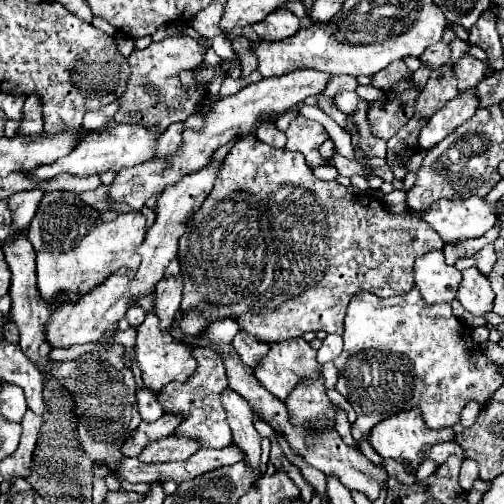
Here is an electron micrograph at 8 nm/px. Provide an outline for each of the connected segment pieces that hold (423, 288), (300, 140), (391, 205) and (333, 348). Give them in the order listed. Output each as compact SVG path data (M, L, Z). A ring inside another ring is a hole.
M432 250L414 262L414 284L426 304L452 302L456 298L462 274L444 262L442 250Z
M298 116L290 128L286 130L286 136L288 136L288 142L286 142L286 148L288 150L294 150L294 152L302 152L304 158L306 158L306 164L310 168L316 168L316 166L326 166L330 164L328 160L324 160L318 152L320 144L328 140L328 134L324 130L322 124L318 122L312 122L312 120L306 120L304 116Z
M392 190L390 194L382 196L382 204L394 212L394 214L400 214L400 212L406 212L408 210L408 204L406 204L406 192L404 190Z
M328 334L328 338L324 340L322 348L318 350L316 360L318 360L320 364L332 362L332 360L340 354L340 350L342 350L342 336L338 336L338 334Z

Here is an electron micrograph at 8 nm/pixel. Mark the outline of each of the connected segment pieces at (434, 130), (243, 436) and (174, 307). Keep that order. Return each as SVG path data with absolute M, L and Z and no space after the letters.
M476 90L458 94L430 118L430 122L420 130L420 150L430 150L434 144L450 136L458 126L462 126L468 118L472 118L472 114L476 112L476 98L472 98L472 94L476 94Z
M226 388L222 392L222 408L226 410L228 416L228 424L232 428L232 436L234 436L234 444L240 446L246 454L246 462L252 466L256 478L260 476L260 434L256 432L252 420L252 408L248 406L248 402L244 402L244 398L240 398L240 394L236 394L234 390Z
M170 276L162 278L156 284L156 316L160 318L160 328L168 330L172 326L172 320L180 308L182 300L182 278L180 276Z

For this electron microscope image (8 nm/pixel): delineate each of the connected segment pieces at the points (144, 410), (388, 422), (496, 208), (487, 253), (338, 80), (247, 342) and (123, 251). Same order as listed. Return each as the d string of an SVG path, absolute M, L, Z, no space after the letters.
M140 388L140 390L136 390L136 398L138 398L138 410L140 410L142 420L152 422L152 420L156 420L164 414L164 408L158 402L158 392L156 390Z
M408 410L408 412L400 412L394 414L390 418L386 418L384 422L378 422L370 436L368 442L370 446L382 456L382 458L392 458L404 464L410 464L414 470L422 464L422 460L426 458L426 450L438 442L450 442L454 440L454 430L452 428L440 428L440 430L432 430L428 426L424 426L424 420L420 418L420 410Z
M472 196L468 200L440 200L428 214L422 214L444 242L458 242L484 236L502 214L500 202L486 202Z
M488 244L488 246L484 246L478 254L474 254L474 256L470 256L470 258L460 258L460 262L456 262L454 266L460 270L460 272L464 272L466 268L472 268L472 266L476 266L484 276L488 276L490 272L492 272L492 266L494 266L494 262L496 262L496 254L494 254L494 246L492 244Z
M334 76L332 82L328 82L328 90L324 90L324 94L334 98L336 94L340 94L344 90L356 90L356 88L358 88L356 78L352 78L352 76Z
M238 332L232 340L232 346L240 354L240 358L244 358L244 362L248 362L248 366L252 368L268 352L266 342L260 342L258 338L252 338L252 334L246 334L246 332Z
M44 192L26 234L36 250L38 290L42 298L50 302L60 290L64 290L68 302L76 302L88 290L102 284L108 274L114 274L120 268L136 270L140 264L136 248L142 244L144 236L146 220L140 212L118 214L116 220L102 222L100 212L94 206L78 202L74 192Z

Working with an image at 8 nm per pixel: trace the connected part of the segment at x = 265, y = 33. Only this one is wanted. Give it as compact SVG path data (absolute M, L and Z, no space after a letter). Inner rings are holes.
M280 8L276 12L272 12L264 22L254 24L256 34L264 40L264 38L290 38L300 30L300 20L286 8Z

